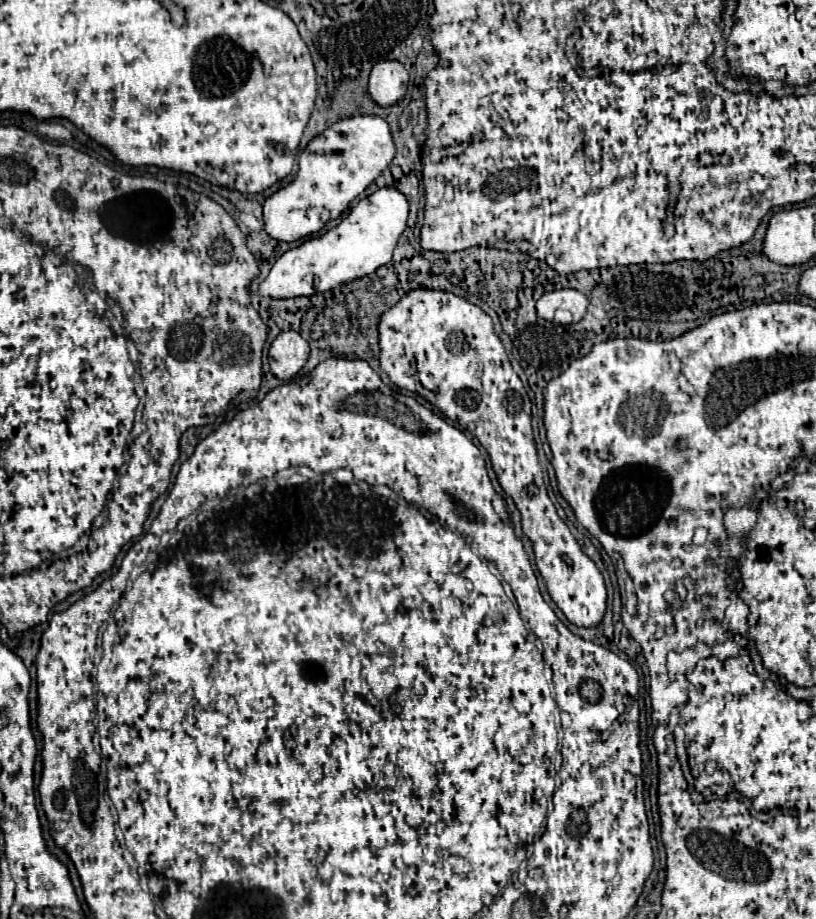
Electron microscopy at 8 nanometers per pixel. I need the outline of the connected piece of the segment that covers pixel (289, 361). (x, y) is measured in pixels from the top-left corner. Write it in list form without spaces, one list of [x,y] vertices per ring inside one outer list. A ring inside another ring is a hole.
[[[296,330],[280,332],[268,350],[272,374],[280,380],[290,380],[306,364],[308,352],[308,342]]]

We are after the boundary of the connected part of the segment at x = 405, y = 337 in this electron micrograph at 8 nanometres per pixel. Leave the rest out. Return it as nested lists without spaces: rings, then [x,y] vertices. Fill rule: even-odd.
[[[416,288],[416,290],[410,290],[398,304],[394,304],[388,312],[382,314],[378,332],[380,332],[380,366],[390,376],[390,380],[398,388],[418,392],[420,396],[426,394],[426,398],[436,408],[440,408],[450,420],[458,422],[464,430],[472,432],[480,440],[480,444],[488,450],[492,468],[498,476],[502,490],[508,496],[512,496],[512,500],[516,502],[522,514],[524,534],[532,540],[536,566],[556,606],[576,626],[584,626],[584,628],[598,626],[604,618],[606,600],[608,600],[604,576],[598,570],[598,566],[582,552],[580,544],[576,542],[576,538],[572,536],[564,520],[558,516],[554,504],[550,502],[546,494],[546,484],[542,478],[542,468],[538,462],[536,444],[532,436],[532,424],[530,424],[532,404],[522,380],[512,370],[504,344],[496,336],[490,316],[480,306],[468,302],[462,296],[456,296],[454,292]]]

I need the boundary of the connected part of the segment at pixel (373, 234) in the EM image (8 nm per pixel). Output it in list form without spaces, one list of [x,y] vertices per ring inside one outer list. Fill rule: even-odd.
[[[392,186],[376,190],[368,198],[360,200],[338,226],[284,252],[274,262],[266,280],[260,282],[260,294],[270,298],[312,296],[316,292],[326,292],[344,282],[376,272],[376,268],[392,260],[392,252],[406,228],[406,220],[406,196]]]

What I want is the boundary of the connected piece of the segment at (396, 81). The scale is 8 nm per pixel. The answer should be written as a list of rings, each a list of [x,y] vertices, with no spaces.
[[[382,60],[372,66],[368,92],[380,106],[392,106],[406,94],[408,72],[398,60]]]

